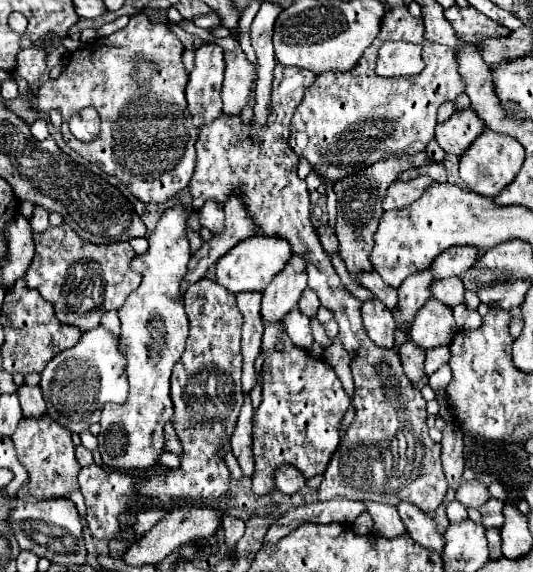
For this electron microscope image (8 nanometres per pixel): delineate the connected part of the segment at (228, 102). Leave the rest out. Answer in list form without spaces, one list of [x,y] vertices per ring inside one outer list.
[[[236,37],[214,39],[214,43],[224,47],[226,55],[226,77],[222,87],[224,113],[228,117],[240,117],[242,109],[250,99],[250,91],[256,79],[256,67],[246,59]]]

